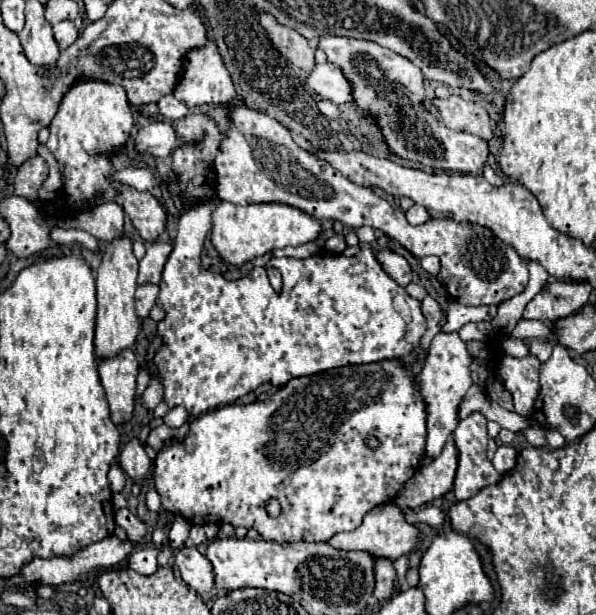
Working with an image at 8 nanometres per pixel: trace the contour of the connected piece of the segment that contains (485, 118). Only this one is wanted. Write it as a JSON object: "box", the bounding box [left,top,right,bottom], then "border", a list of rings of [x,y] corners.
{"box":[434,95,492,141],"border":[[[452,95],[448,99],[434,99],[436,109],[442,115],[442,123],[448,129],[464,131],[478,135],[484,141],[492,139],[492,121],[488,111],[474,101],[466,101],[460,95]]]}

